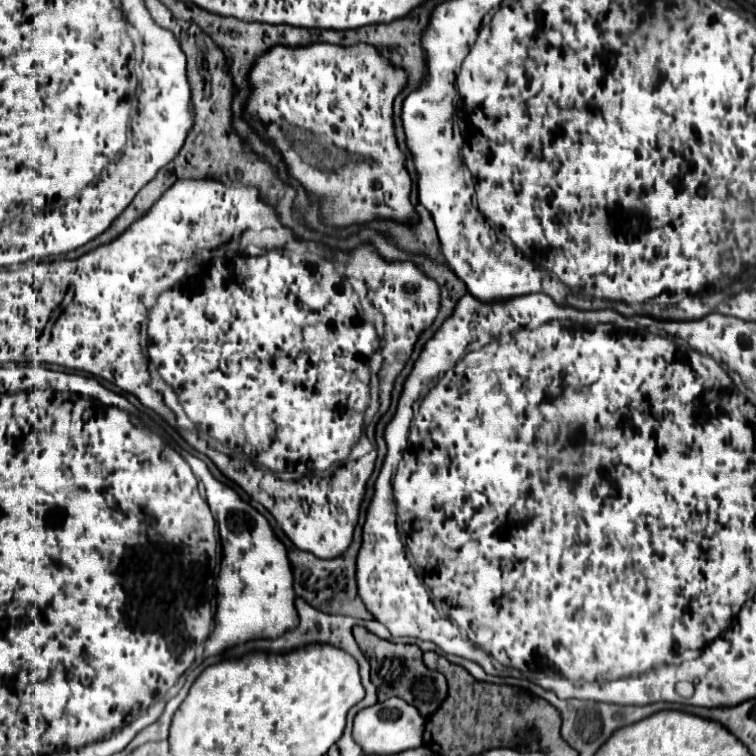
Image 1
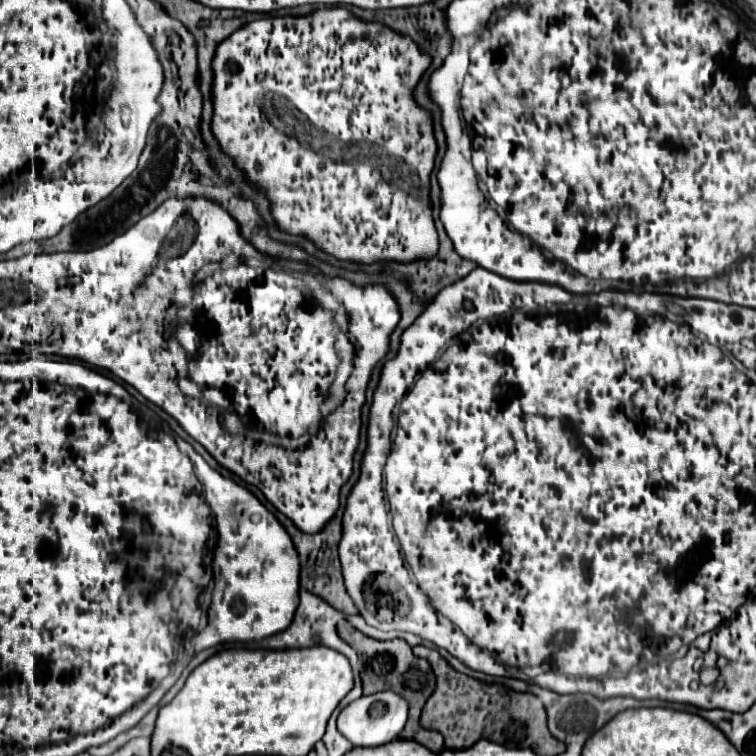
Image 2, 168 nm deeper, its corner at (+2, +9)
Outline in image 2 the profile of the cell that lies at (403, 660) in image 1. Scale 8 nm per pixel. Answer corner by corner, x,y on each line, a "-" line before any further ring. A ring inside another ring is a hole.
346,619
338,621
336,625
336,631
338,635
358,653
360,657
360,663
362,663
362,673
360,673
360,679
362,679
362,691
364,695
372,695
372,693
378,693
378,691
392,691
396,695
400,695
402,699
408,701
408,723
404,727
404,731
400,733
402,739
412,739
412,741
418,741
422,745
426,745
430,751
438,753
440,749
444,749
444,741
438,733
434,731
424,731
420,727
420,711
426,703
426,699
432,695
434,687
436,687
436,679
434,679
434,673
432,673
432,667
426,659
420,659
412,653
410,645
404,641
404,639
392,639
392,641
376,641
376,639
370,639
366,637
364,633
360,633
358,629
354,629

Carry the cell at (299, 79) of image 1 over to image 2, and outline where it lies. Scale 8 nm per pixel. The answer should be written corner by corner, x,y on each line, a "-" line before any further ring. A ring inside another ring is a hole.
320,7
314,13
302,17
268,17
242,25
228,39
218,43
214,59
212,59
212,135
216,137
220,151
228,155
236,169
246,175
246,181
264,189
266,199
270,201
270,213
278,225
278,229
290,235
304,235
310,239
320,251
332,255
338,261
352,263
378,263
378,261
396,261
396,263
412,263
418,259
432,259
438,253
438,233
434,227
432,205
430,205
430,173
434,167
434,157
438,151
432,127
432,113
422,109
414,101
414,89
430,67
430,55
422,53
418,43
410,37
382,25
358,19
346,7

